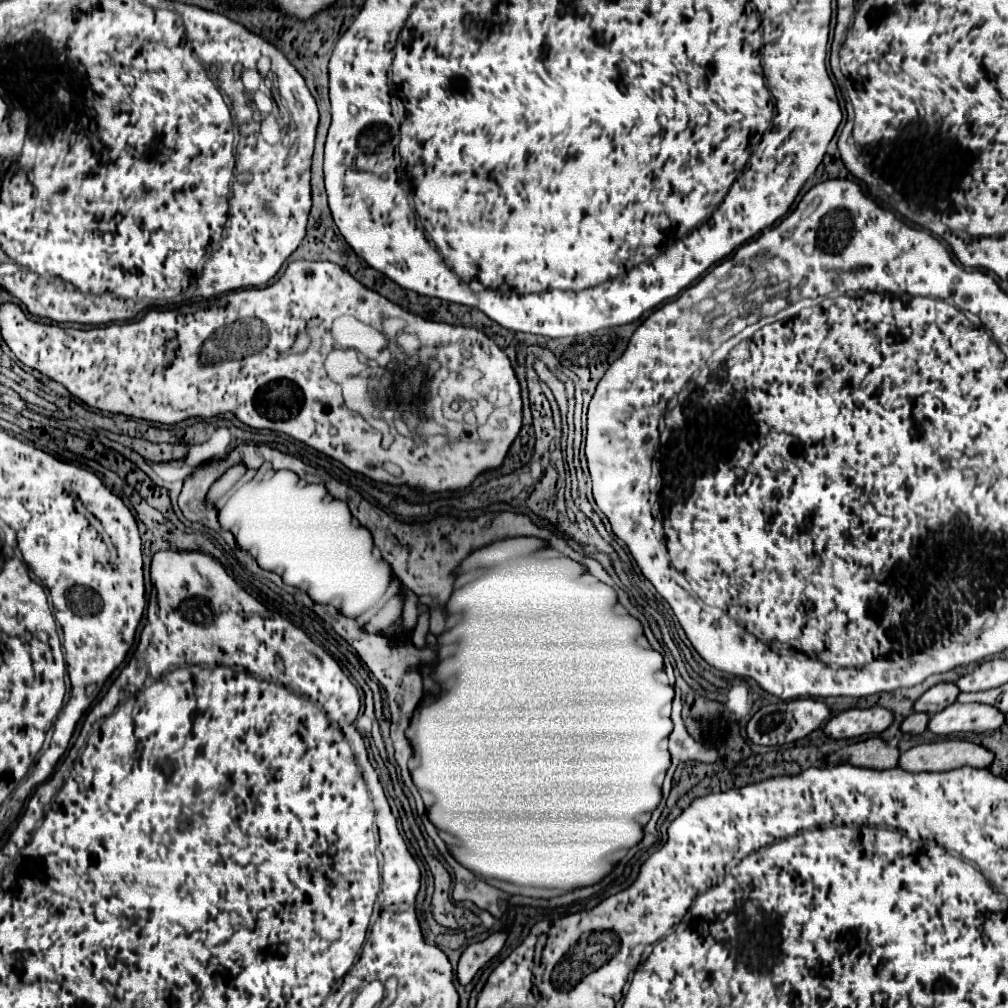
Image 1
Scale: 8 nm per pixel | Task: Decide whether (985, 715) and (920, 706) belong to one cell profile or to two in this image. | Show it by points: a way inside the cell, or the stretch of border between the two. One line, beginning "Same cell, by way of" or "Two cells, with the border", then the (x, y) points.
Two cells, with the border (931, 715), (941, 712), (942, 710), (944, 710), (944, 708), (947, 708), (948, 706), (950, 706), (950, 704), (953, 704), (957, 701)

